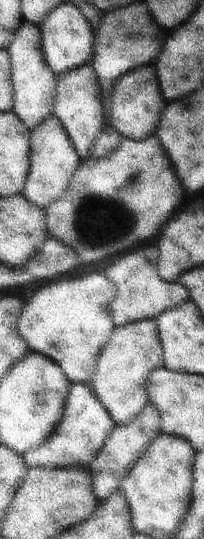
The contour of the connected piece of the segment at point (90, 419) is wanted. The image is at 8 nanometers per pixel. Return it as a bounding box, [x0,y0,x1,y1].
[23,383,117,469]

